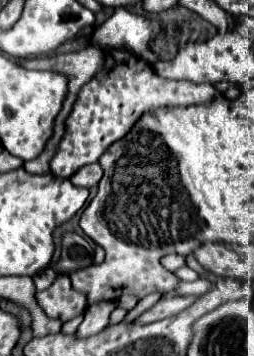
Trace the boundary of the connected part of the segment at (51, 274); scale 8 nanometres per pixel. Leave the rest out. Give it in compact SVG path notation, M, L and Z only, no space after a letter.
M45 268L43 272L39 272L39 274L33 276L35 288L37 288L37 290L45 290L45 288L49 288L49 284L55 280L55 276L57 276L57 272L55 272L53 268Z

